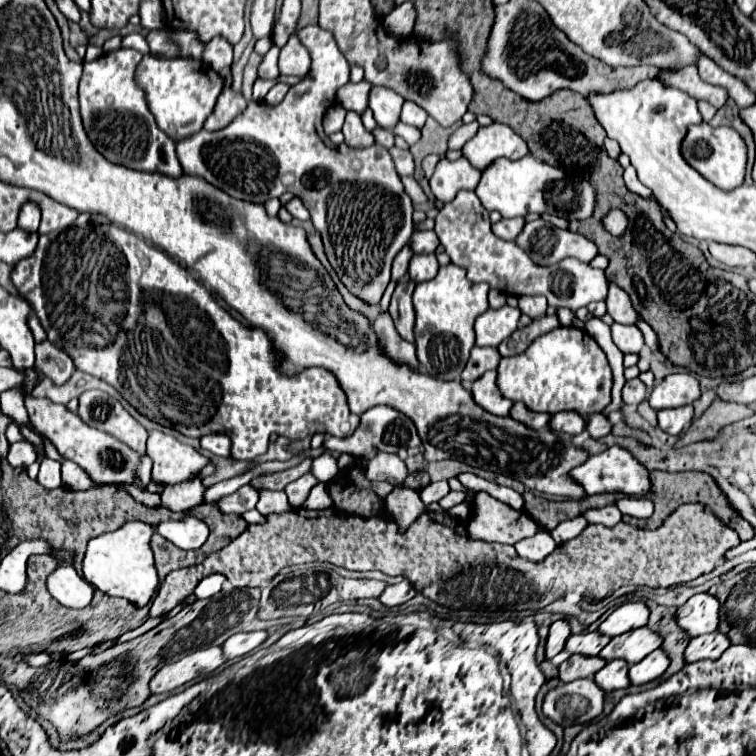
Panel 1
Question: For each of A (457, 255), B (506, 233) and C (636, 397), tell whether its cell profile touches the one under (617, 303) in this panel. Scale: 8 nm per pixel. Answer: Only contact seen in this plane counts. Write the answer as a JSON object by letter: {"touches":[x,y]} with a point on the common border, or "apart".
{"A":{"touches":[607,292]},"B":"apart","C":"apart"}

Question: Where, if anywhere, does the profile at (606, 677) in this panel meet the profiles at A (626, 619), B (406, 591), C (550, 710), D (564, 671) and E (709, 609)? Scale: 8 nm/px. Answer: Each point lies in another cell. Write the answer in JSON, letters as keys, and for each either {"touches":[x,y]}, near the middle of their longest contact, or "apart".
{"A":"apart","B":"apart","C":{"touches":[599,686]},"D":{"touches":[599,670]},"E":"apart"}

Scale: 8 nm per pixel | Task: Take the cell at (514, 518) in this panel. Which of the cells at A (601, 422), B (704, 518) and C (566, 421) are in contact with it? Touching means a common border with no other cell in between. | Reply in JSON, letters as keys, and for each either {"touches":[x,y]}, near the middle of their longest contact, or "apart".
{"A":"apart","B":{"touches":[484,540]},"C":"apart"}

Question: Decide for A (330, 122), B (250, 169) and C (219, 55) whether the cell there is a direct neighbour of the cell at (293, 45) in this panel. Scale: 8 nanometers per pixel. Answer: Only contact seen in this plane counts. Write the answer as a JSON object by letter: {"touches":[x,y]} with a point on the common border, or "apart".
{"A":"apart","B":{"touches":[307,52]},"C":"apart"}

